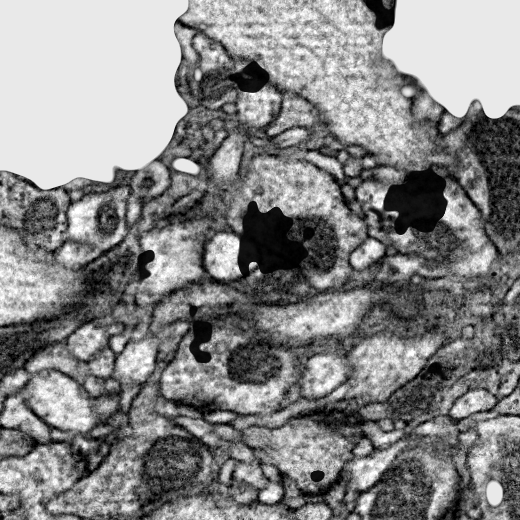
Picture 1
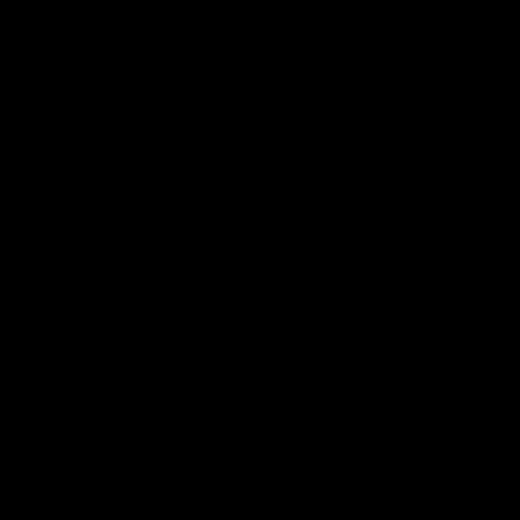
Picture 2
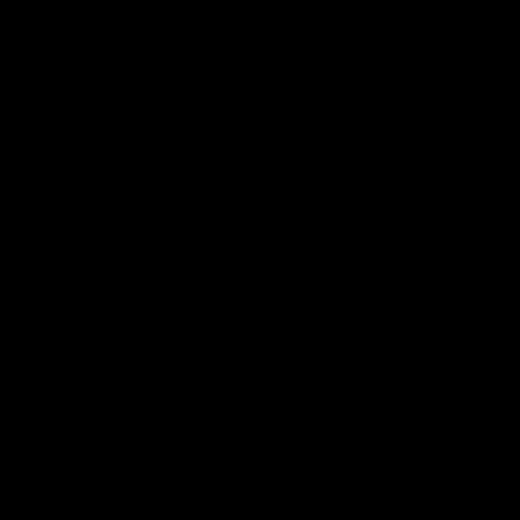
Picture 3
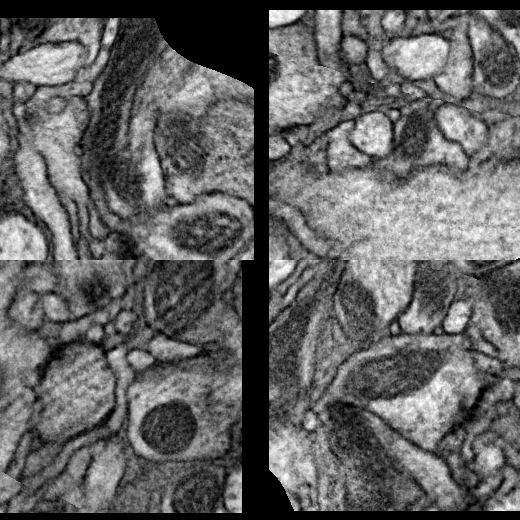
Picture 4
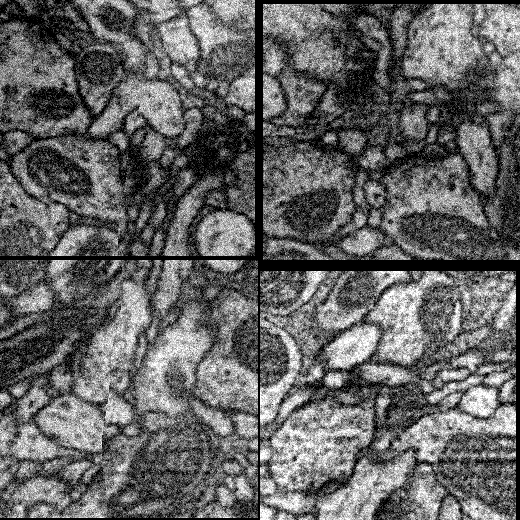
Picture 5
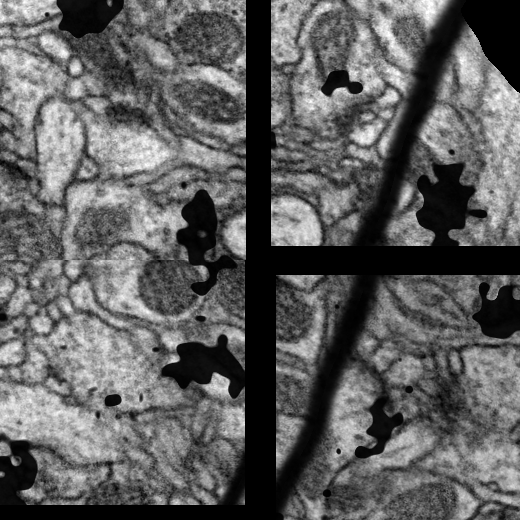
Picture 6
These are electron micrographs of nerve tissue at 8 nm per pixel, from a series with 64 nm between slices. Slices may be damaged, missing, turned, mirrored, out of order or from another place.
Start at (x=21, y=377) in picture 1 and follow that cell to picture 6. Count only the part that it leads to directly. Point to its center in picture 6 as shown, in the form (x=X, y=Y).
(x=54, y=46)

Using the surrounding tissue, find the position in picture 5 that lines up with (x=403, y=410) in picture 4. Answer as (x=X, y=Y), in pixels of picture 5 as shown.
(x=461, y=202)

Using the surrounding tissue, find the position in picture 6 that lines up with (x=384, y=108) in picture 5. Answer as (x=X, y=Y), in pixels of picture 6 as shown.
(x=419, y=338)

